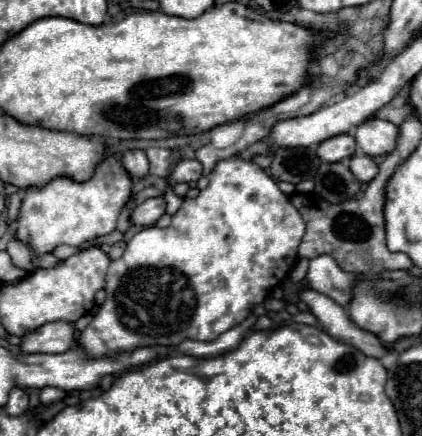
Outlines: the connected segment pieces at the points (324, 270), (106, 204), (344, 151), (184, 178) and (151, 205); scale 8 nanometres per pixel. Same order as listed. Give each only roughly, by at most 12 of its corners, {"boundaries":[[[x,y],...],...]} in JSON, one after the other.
{"boundaries":[[[332,257],[310,259],[314,291],[346,307],[360,275],[344,273]],[[116,157],[94,177],[28,187],[14,237],[32,255],[116,229],[132,179]],[[334,135],[318,145],[326,163],[350,159],[356,153],[352,135]],[[182,159],[168,175],[172,183],[198,181],[202,165],[196,159]],[[164,197],[140,203],[130,221],[140,227],[152,227],[166,211]]]}

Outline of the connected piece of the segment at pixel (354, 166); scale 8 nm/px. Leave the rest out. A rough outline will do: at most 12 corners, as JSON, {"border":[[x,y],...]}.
{"border":[[360,153],[348,161],[360,183],[370,183],[378,173],[374,159]]}

